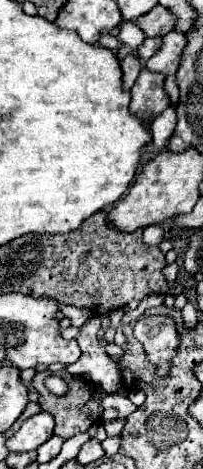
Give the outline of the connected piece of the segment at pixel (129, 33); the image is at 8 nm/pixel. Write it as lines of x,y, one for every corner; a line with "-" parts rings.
123,22
117,38
119,38
121,42
129,44
131,50
137,50
139,44
145,40
145,34
143,34
143,30
141,30
137,24
127,24
127,22

